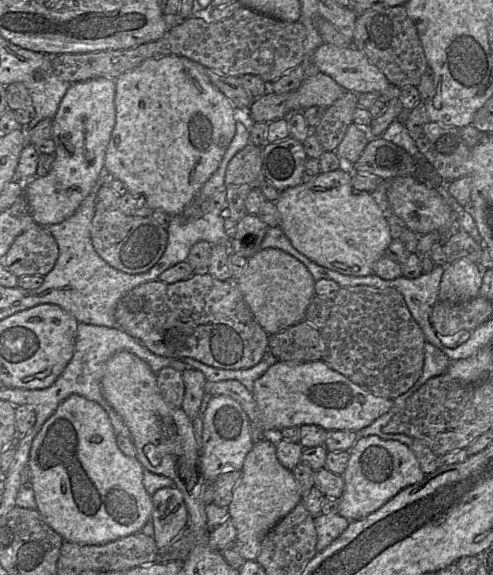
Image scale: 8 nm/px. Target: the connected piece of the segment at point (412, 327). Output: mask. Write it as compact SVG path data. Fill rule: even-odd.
M341 287L320 334L324 342L321 361L376 396L395 399L421 376L426 341L404 297L394 288Z

